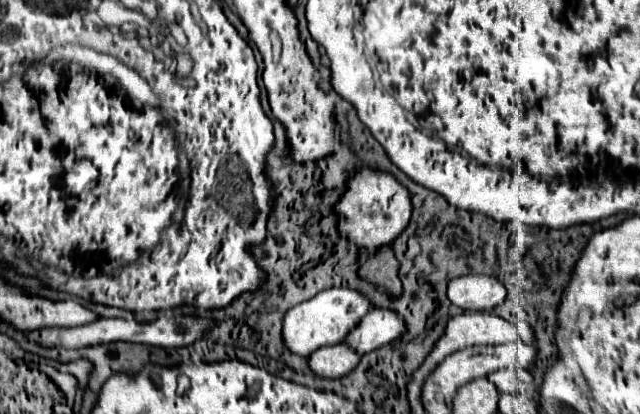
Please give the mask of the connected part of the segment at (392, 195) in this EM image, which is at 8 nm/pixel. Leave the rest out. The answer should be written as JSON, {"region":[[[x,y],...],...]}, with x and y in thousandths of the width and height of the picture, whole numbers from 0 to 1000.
{"region":[[[564,408],[542,447],[533,486],[527,490],[527,514],[539,524],[533,539],[533,563],[539,563],[548,582],[555,582],[567,606],[583,606],[595,592],[614,587],[614,577],[633,553],[642,524],[642,486],[639,461],[614,432],[608,418]]]}

